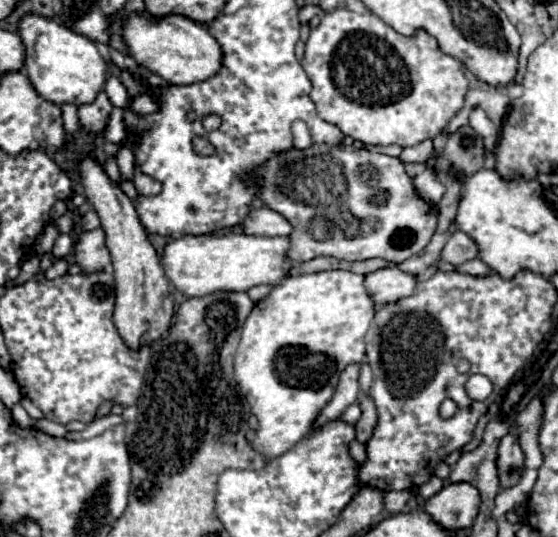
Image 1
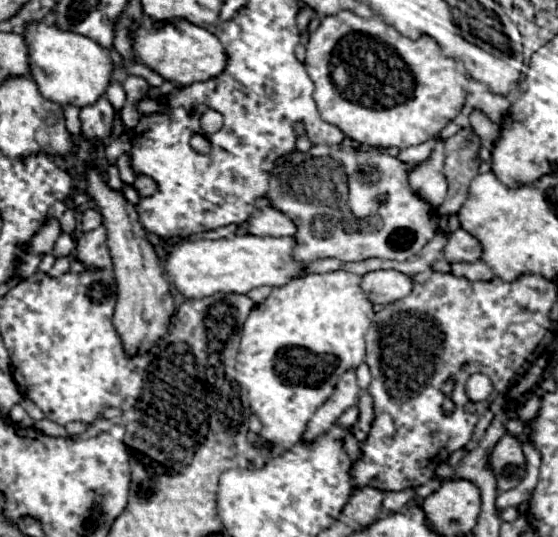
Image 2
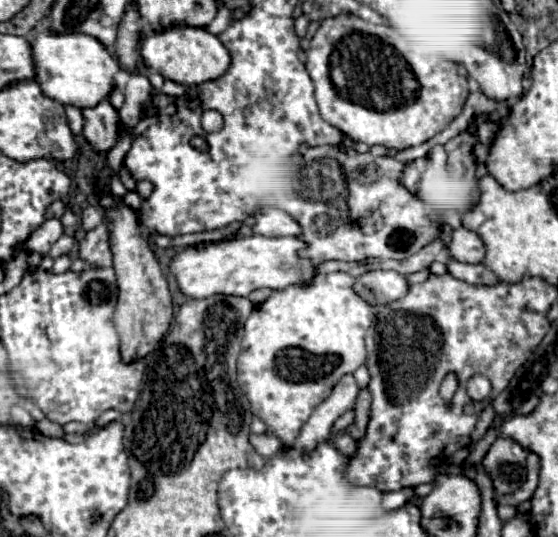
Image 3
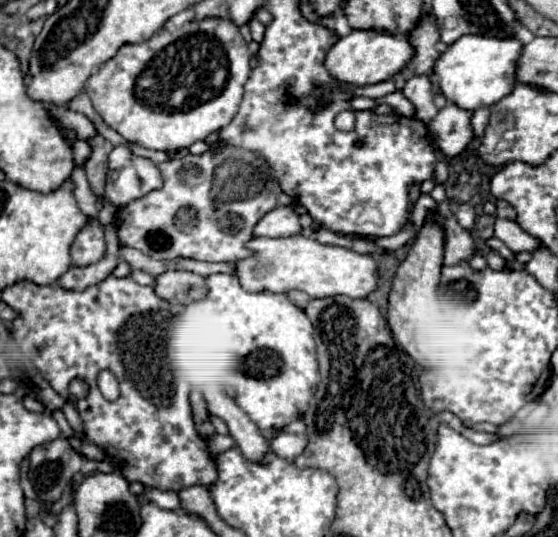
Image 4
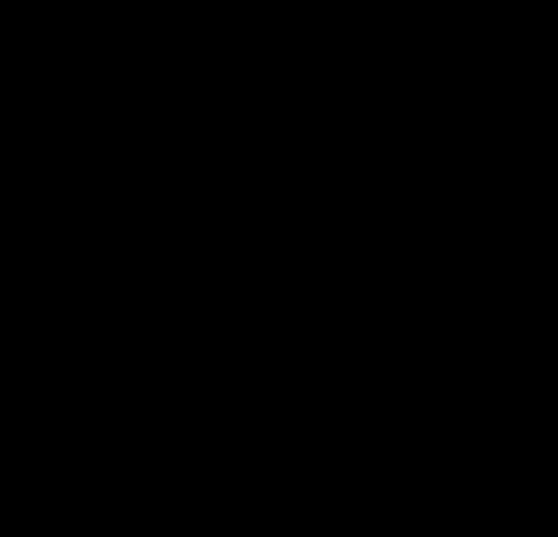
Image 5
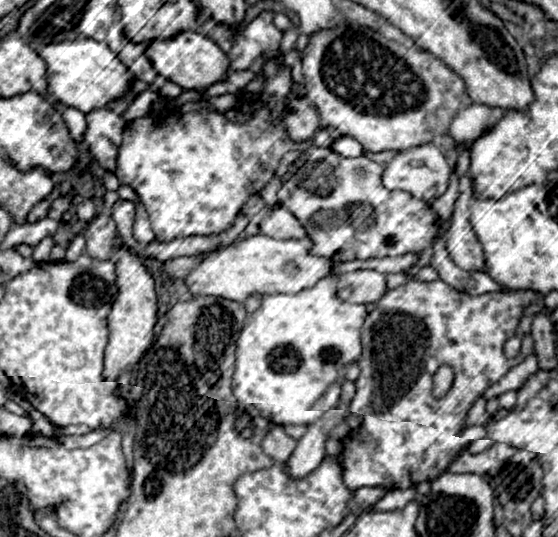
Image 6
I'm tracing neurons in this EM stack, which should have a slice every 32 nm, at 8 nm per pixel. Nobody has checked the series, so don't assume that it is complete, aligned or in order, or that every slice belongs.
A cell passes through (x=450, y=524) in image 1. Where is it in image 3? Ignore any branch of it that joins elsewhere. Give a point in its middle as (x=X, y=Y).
(x=451, y=513)

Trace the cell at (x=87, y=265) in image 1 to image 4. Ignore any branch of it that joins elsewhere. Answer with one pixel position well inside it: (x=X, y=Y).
(x=459, y=246)

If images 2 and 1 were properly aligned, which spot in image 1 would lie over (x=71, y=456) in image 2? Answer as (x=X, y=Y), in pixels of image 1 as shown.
(x=71, y=456)

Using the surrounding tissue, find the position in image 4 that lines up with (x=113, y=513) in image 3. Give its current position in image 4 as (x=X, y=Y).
(x=444, y=513)

